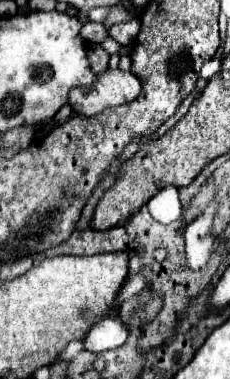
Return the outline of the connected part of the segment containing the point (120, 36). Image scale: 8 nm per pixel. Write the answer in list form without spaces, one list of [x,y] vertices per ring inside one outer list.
[[[132,18],[132,20],[128,20],[128,22],[120,22],[120,24],[112,24],[112,26],[110,26],[110,36],[112,36],[118,44],[122,44],[122,46],[132,44],[132,42],[136,40],[138,32],[140,32],[140,20],[138,20],[138,18]]]

